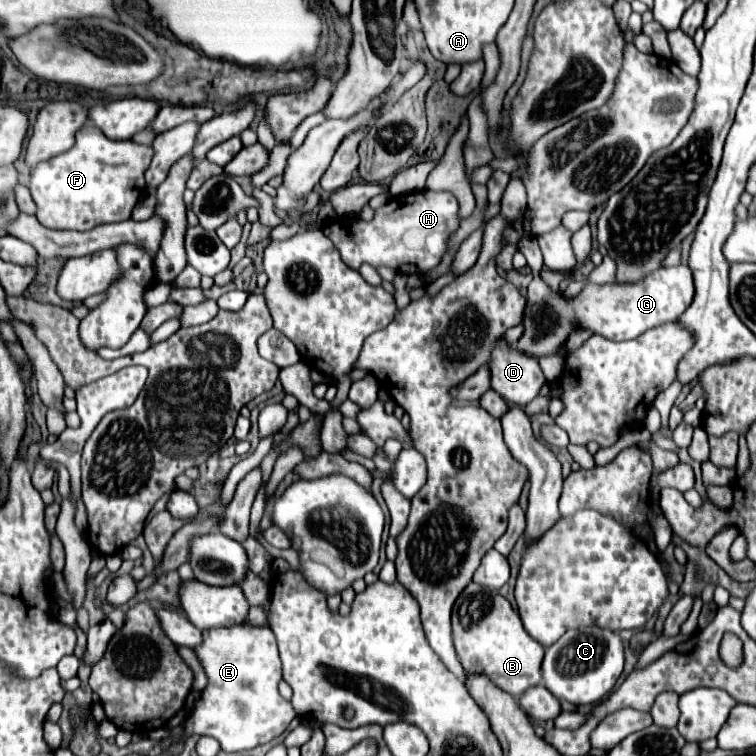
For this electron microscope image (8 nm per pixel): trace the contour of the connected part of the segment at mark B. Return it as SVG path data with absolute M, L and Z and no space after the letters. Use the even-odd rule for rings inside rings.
M468 583L452 609L452 637L462 667L468 673L488 675L494 685L512 697L520 697L542 679L540 663L544 647L524 631L520 615L512 609L510 601L496 591L486 593L478 583Z

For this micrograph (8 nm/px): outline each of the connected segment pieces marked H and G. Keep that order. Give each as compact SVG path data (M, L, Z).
M420 191L392 197L376 211L372 221L364 221L360 217L344 217L344 221L336 219L332 225L324 227L324 233L332 239L344 263L352 269L360 269L362 263L370 263L372 267L386 265L404 275L424 275L440 263L446 253L446 241L458 225L458 201L452 193Z
M688 265L676 267L662 267L654 271L640 283L630 285L594 285L588 283L578 297L566 301L562 293L554 293L538 275L534 275L528 287L528 303L524 311L524 335L516 343L516 347L532 357L542 357L558 351L572 327L592 329L596 335L602 335L612 341L626 341L634 339L650 327L656 327L666 321L676 321L694 301L694 277Z

